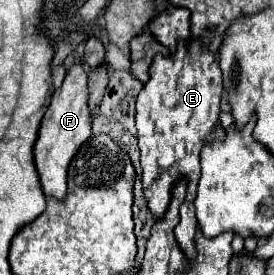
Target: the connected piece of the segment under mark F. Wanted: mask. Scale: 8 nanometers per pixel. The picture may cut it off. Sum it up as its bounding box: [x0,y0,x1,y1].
[35,63,91,199]

